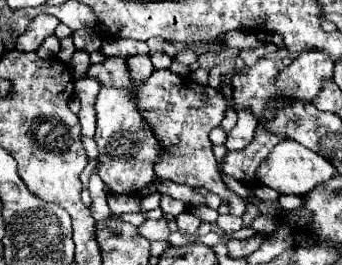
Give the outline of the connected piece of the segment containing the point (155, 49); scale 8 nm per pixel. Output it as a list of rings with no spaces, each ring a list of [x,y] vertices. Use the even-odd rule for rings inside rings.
[[[149,40],[147,44],[151,46],[151,54],[149,54],[149,56],[151,56],[153,66],[155,66],[155,68],[169,68],[171,62],[173,62],[173,58],[163,52],[161,42],[159,42],[159,40]]]

